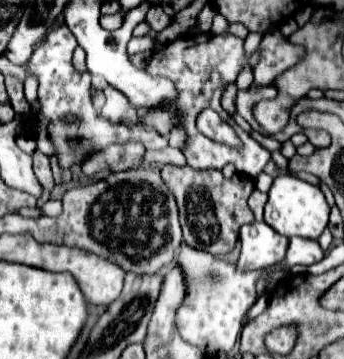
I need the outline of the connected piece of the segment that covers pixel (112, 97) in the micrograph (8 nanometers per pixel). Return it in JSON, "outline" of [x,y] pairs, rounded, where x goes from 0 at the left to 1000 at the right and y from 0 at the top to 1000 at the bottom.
{"outline":[[[311,234],[311,240],[294,245],[294,256],[299,256],[299,267],[305,267],[305,290],[299,290],[299,301],[294,301],[299,323],[311,323],[311,329],[323,329],[323,334],[358,334],[358,329],[369,323],[375,334],[398,340],[398,312],[392,312],[392,301],[375,295],[375,279],[369,279],[346,251],[334,251],[334,245],[323,245],[323,240]]]}

